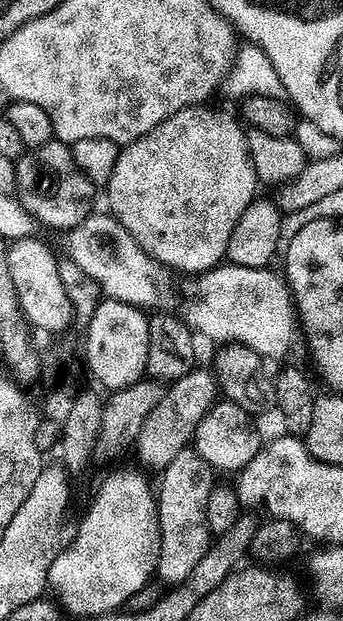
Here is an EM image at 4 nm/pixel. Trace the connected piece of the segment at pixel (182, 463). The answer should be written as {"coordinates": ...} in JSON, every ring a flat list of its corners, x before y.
{"coordinates":[[195,446,183,447,160,472,160,487,155,488,158,523,160,525,160,552,156,562,156,575,165,584,180,583,206,557,214,536,206,521,206,504,210,493,218,486,217,472,204,460]]}

